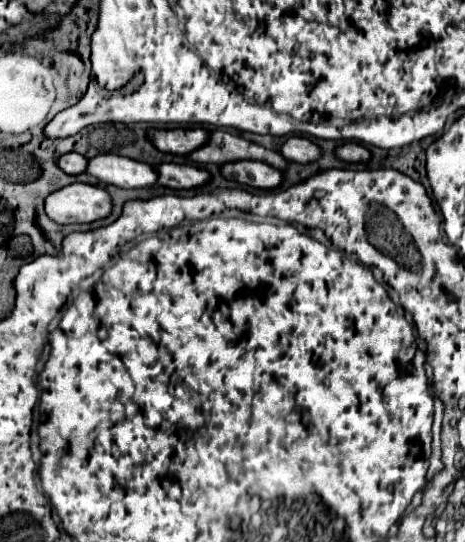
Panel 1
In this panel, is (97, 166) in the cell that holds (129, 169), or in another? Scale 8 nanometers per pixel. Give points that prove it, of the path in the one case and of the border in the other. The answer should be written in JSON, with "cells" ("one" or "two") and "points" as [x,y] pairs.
{"cells":"one","points":[[113,171]]}

